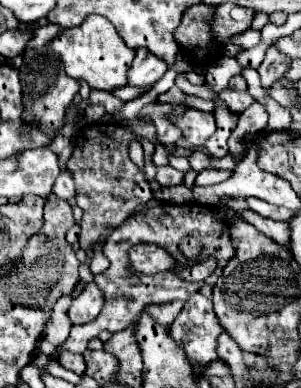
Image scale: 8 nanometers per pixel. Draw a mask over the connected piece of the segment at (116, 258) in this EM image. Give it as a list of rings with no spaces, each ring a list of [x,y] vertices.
[[[118,230],[114,234],[108,236],[108,242],[104,244],[104,254],[108,256],[110,260],[110,268],[106,272],[102,272],[100,276],[94,276],[94,284],[104,292],[104,308],[102,312],[98,314],[96,320],[84,324],[84,326],[74,326],[70,330],[70,336],[56,346],[56,352],[54,354],[44,354],[40,350],[36,350],[34,358],[30,360],[32,366],[38,366],[38,368],[46,368],[50,362],[54,362],[64,350],[66,352],[74,352],[74,354],[82,354],[86,350],[86,344],[90,338],[96,338],[102,330],[108,330],[108,332],[120,332],[124,328],[128,328],[134,318],[144,310],[144,306],[148,304],[164,304],[164,302],[172,302],[172,300],[188,300],[194,292],[198,292],[205,284],[205,281],[200,282],[188,282],[184,278],[178,278],[178,274],[172,270],[168,272],[160,272],[160,274],[152,274],[152,276],[140,276],[140,278],[124,278],[124,266],[128,266],[124,254],[128,250],[130,244],[126,244],[124,238],[118,236]]]

